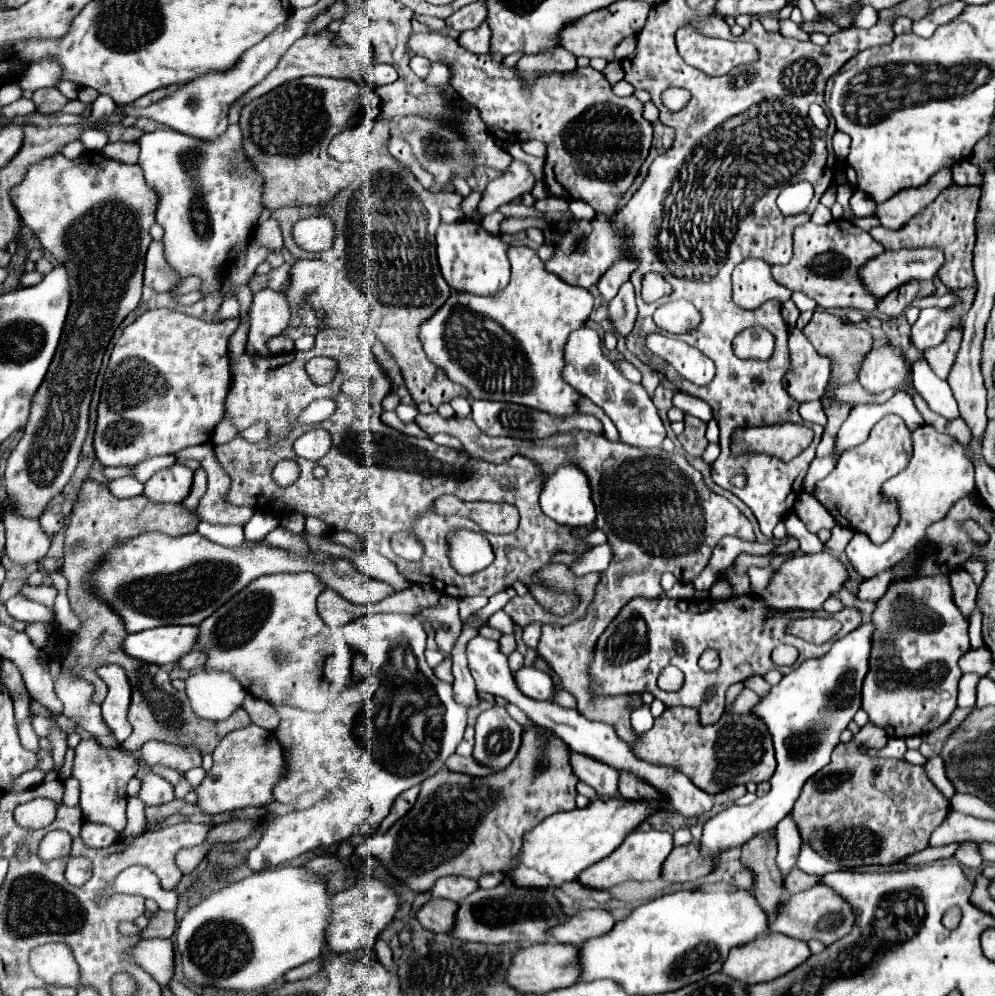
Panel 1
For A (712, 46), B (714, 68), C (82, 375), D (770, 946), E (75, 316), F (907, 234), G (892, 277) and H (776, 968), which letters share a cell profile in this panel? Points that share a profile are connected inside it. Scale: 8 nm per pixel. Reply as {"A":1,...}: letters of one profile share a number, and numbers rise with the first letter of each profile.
{"A":1,"B":1,"C":2,"D":3,"E":2,"F":4,"G":5,"H":3}

